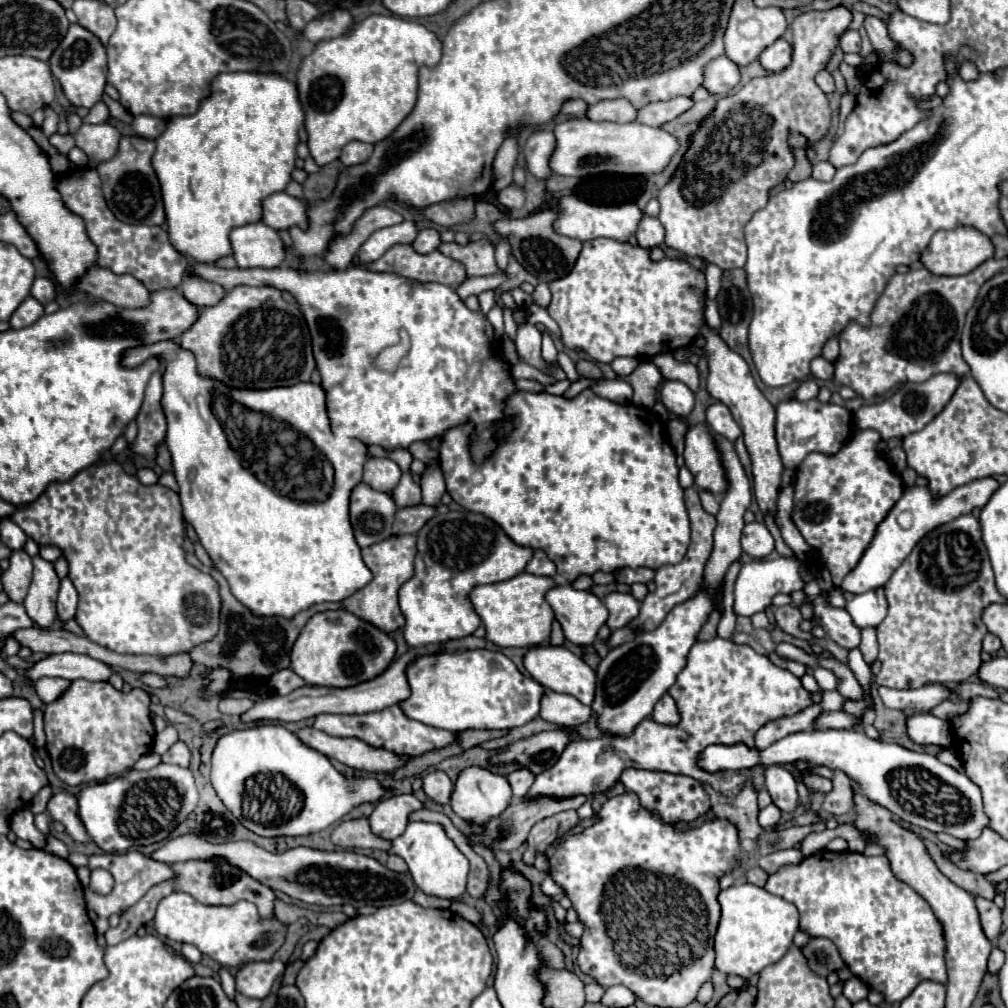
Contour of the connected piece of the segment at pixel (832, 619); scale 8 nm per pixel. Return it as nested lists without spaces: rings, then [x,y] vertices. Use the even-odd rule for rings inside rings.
[[[796,590],[790,594],[792,606],[800,608],[802,604],[810,604],[814,616],[820,618],[820,626],[824,632],[842,648],[856,648],[860,644],[860,628],[852,624],[850,614],[844,608],[834,608],[826,600],[826,596],[808,598],[804,590]]]

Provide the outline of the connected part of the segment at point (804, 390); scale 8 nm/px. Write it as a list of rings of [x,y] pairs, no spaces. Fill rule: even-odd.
[[[806,380],[806,382],[802,382],[802,384],[798,386],[796,398],[798,398],[798,400],[812,400],[812,398],[818,396],[818,390],[820,390],[820,386],[818,386],[816,380]]]

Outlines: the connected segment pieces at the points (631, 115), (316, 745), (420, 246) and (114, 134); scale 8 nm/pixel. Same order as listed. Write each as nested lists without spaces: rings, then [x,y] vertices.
[[[624,98],[618,100],[602,100],[588,108],[586,116],[594,122],[610,120],[610,122],[634,122],[638,110]]]
[[[308,726],[296,730],[294,734],[308,748],[312,748],[336,762],[342,762],[354,770],[394,772],[396,768],[400,768],[408,762],[408,758],[404,758],[404,756],[398,756],[384,748],[372,748],[358,738],[334,738],[316,728],[308,728]]]
[[[424,228],[418,232],[416,240],[412,242],[412,248],[418,254],[430,254],[440,246],[440,234],[434,228]]]
[[[108,122],[82,124],[74,134],[74,140],[76,140],[76,146],[88,154],[90,168],[96,168],[100,162],[106,162],[116,154],[120,132]]]

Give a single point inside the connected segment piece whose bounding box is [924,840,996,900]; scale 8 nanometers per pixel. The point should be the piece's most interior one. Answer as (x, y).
(973, 883)

